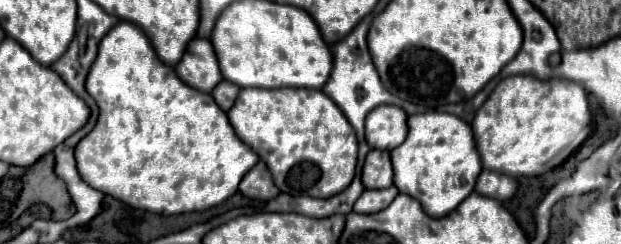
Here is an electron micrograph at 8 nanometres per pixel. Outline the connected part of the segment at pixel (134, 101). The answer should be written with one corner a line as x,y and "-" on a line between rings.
118,22
102,38
96,64
92,64
86,80
86,90
96,100
100,116
94,130
76,146
80,176
92,188
132,208
166,216
208,210
230,198
244,174
258,162
258,156
236,136
228,116
218,108
214,98
178,80
174,68
160,62
150,40
136,24

